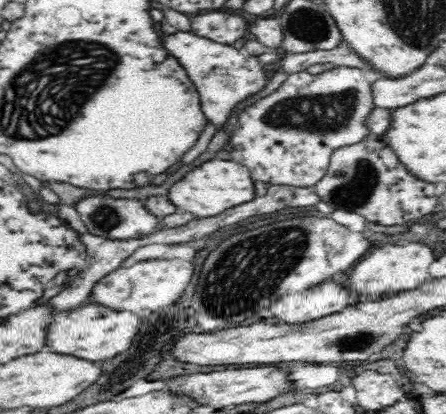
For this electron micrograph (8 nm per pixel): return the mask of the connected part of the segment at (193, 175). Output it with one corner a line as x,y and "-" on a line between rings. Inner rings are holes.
212,159
189,171
183,179
171,185
171,203
183,211
195,213
197,217
213,217
235,205
255,199
254,179
243,164
233,160

